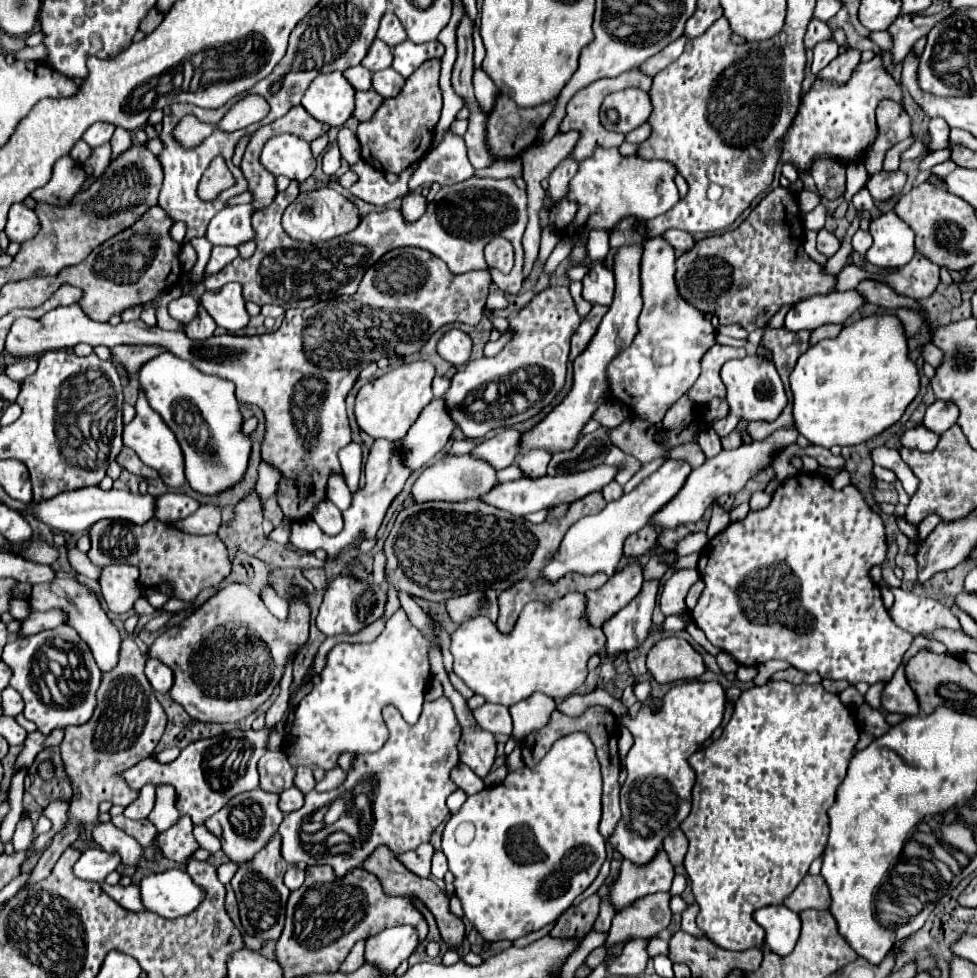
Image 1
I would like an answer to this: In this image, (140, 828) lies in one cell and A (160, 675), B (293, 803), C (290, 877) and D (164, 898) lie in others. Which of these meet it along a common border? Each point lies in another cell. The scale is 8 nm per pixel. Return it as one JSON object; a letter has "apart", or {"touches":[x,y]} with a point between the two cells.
{"A":"apart","B":"apart","C":"apart","D":"apart"}

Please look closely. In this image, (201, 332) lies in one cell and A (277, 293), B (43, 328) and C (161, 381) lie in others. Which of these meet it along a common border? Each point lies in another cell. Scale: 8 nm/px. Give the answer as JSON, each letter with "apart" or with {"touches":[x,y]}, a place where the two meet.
{"A":"apart","B":{"touches":[194,339]},"C":"apart"}

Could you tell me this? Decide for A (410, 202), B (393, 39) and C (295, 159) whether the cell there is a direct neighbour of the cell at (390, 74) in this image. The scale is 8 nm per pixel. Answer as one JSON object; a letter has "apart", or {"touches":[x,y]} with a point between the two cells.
{"A":"apart","B":"apart","C":"apart"}

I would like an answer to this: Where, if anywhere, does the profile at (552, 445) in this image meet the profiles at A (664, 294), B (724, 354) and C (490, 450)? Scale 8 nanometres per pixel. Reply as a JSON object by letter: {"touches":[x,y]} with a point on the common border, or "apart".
{"A":{"touches":[636,323]},"B":"apart","C":{"touches":[518,445]}}

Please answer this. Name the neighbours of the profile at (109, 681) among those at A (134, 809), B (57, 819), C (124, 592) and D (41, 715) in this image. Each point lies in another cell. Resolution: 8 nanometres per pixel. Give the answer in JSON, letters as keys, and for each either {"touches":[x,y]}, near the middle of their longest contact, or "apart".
{"A":{"touches":[132,801]},"B":{"touches":[66,817]},"C":"apart","D":{"touches":[93,708]}}

